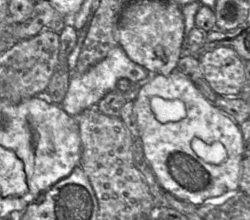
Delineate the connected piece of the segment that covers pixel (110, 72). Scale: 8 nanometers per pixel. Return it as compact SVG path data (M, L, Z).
M120 45L115 46L109 51L104 59L90 67L86 72L73 72L71 74L67 93L60 106L69 115L77 117L88 108L96 108L98 102L106 94L116 90L119 79L127 78L131 83L136 83L152 75L153 74L144 67L133 62Z

